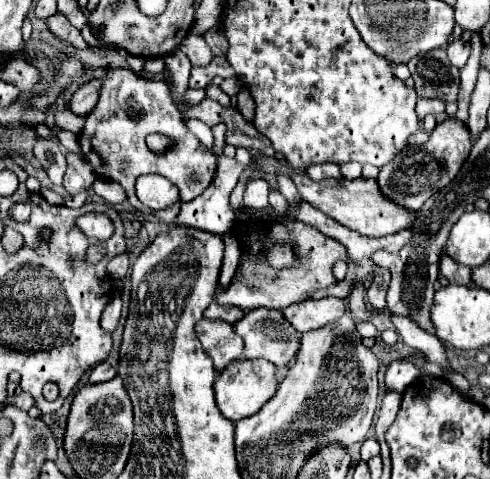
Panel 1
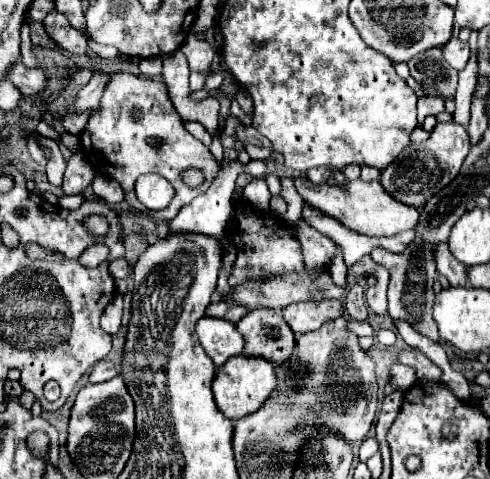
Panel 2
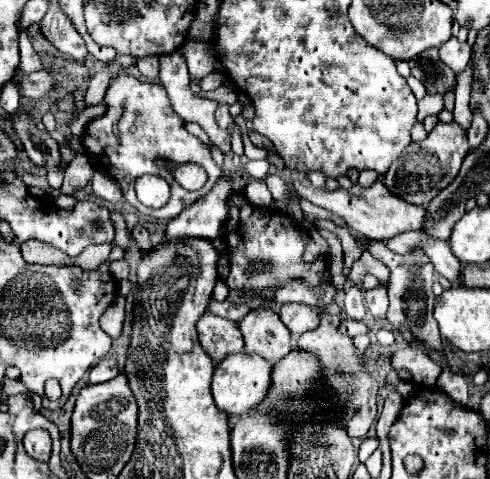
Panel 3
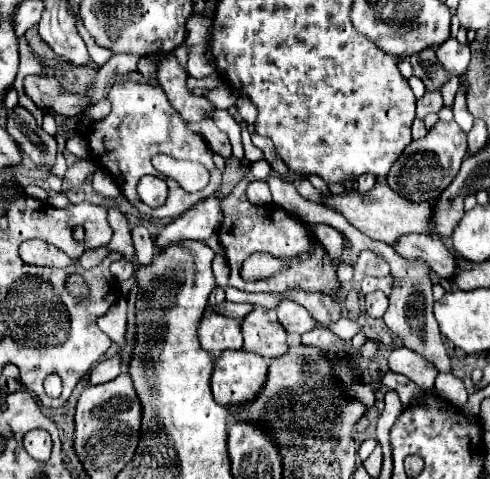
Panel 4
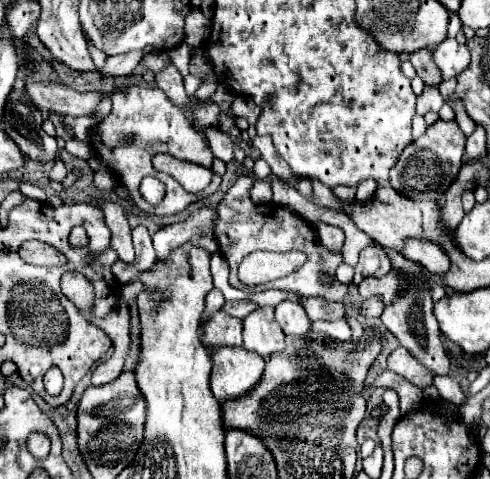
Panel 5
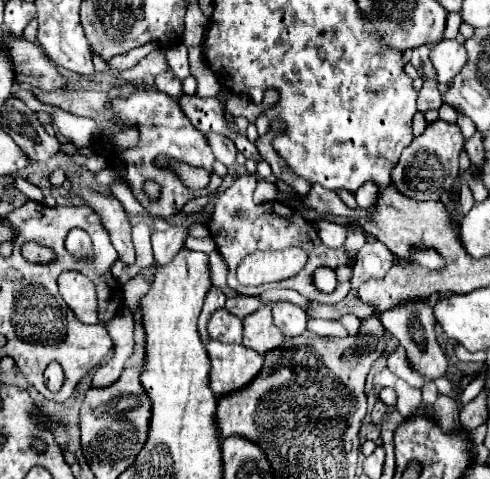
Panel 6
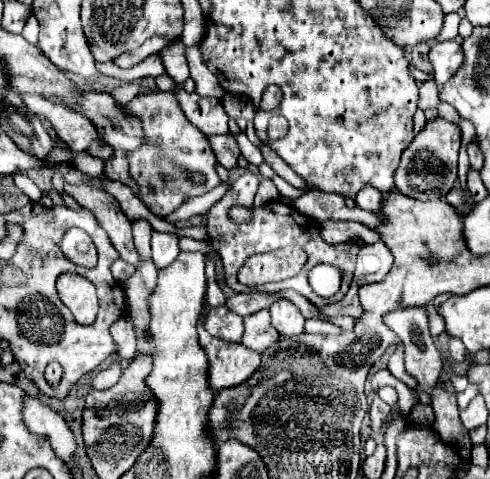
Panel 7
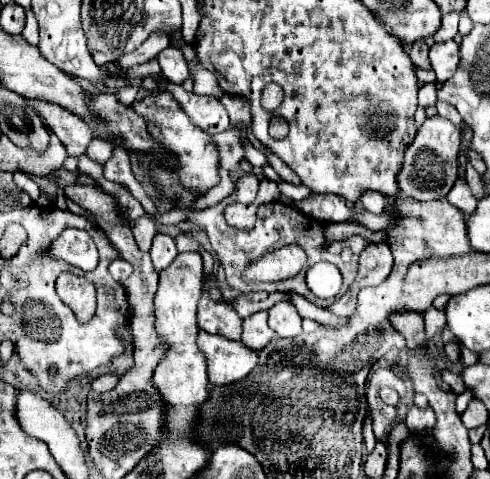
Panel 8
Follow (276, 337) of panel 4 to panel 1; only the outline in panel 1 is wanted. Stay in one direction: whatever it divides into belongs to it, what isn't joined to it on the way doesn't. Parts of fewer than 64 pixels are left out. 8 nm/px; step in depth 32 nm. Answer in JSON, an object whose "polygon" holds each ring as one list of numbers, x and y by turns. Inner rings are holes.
{"polygon":[[270,308,248,310,238,322,234,322,234,330,246,342,244,346,246,360,264,358,276,364,278,368,284,368,292,364,292,360,296,358,296,352,300,350,300,334,292,328,292,324,288,324,288,320,284,320,284,314,280,310,270,310]]}

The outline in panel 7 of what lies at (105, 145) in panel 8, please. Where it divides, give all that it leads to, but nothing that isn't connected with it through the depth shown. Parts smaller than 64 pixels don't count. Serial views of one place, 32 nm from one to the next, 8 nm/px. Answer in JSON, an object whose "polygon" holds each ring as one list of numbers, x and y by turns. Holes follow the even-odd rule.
{"polygon":[[95,139,89,146,87,153,93,157,107,161,113,155,113,148,102,139]]}

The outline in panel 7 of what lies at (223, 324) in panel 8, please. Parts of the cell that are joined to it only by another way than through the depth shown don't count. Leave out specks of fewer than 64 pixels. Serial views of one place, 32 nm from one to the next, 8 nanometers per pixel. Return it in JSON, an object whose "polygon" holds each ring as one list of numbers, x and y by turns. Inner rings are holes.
{"polygon":[[226,306,208,308,204,318,206,318,204,326,212,336,216,336,220,340,228,340,228,342,240,342,242,340,242,318,236,316]]}

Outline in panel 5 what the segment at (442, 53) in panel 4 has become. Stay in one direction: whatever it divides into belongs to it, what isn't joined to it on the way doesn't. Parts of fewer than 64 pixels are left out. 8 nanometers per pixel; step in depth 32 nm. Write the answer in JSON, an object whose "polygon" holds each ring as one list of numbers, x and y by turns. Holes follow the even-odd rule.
{"polygon":[[446,38,442,44,436,46,434,60,442,70,444,80,448,80,452,76,458,76,470,64,470,52,466,44,458,44,456,40]]}

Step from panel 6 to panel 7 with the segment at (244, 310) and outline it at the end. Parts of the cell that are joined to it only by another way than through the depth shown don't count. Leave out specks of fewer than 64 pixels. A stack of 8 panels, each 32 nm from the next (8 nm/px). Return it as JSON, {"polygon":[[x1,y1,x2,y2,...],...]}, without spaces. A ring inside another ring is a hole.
{"polygon":[[252,292,252,294,234,294,232,298,226,300,226,306,244,318,250,316,252,312,268,308,272,302,276,302,276,298,268,296,266,292]]}

